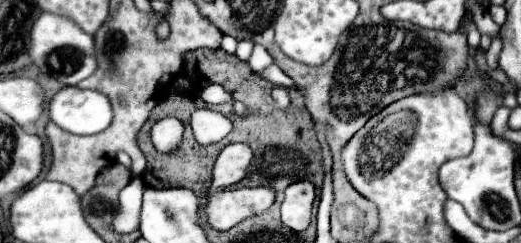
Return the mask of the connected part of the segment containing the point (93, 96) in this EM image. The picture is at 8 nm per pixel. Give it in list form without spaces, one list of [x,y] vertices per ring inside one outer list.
[[[63,87],[49,99],[49,119],[73,135],[95,135],[111,123],[109,99],[91,89]]]

